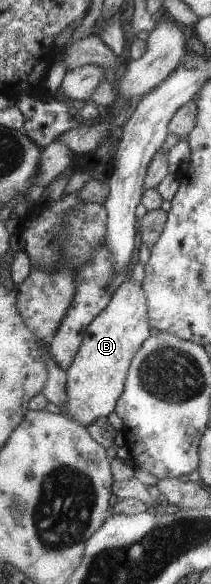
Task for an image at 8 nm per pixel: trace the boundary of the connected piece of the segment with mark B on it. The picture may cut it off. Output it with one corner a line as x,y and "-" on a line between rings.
126,278
113,292
109,303
90,321
85,330
86,336
82,339
72,359
72,364
64,371
67,396
64,408
66,418
85,427
93,420
106,417
114,410
116,399
120,396
124,386
130,361
142,342
148,338
150,327
147,321
146,297
141,283
133,281
132,278

